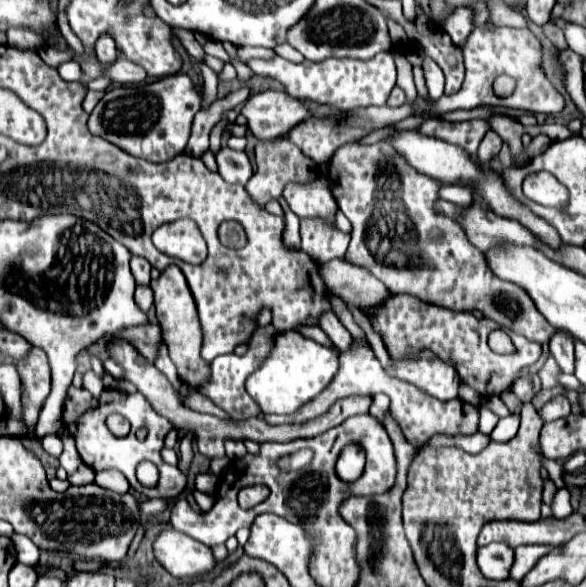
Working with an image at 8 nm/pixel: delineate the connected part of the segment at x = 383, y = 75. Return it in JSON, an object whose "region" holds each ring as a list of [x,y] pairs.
{"region":[[[381,51],[373,59],[325,59],[319,63],[303,61],[293,63],[279,55],[273,59],[251,59],[247,63],[255,75],[279,81],[283,89],[295,99],[307,99],[315,103],[329,103],[329,107],[337,107],[337,111],[351,111],[353,107],[369,107],[369,105],[385,105],[391,89],[395,87],[397,67],[395,53]]]}

